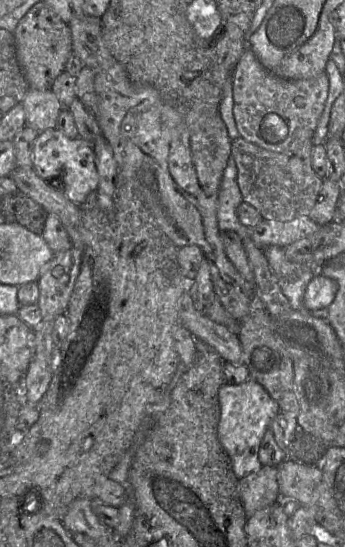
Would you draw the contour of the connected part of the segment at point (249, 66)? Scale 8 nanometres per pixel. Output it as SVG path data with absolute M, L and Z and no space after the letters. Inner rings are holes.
M246 49L232 73L233 115L240 137L263 149L290 153L310 144L329 95L329 78L325 72L303 80L287 80L268 71L250 49Z

